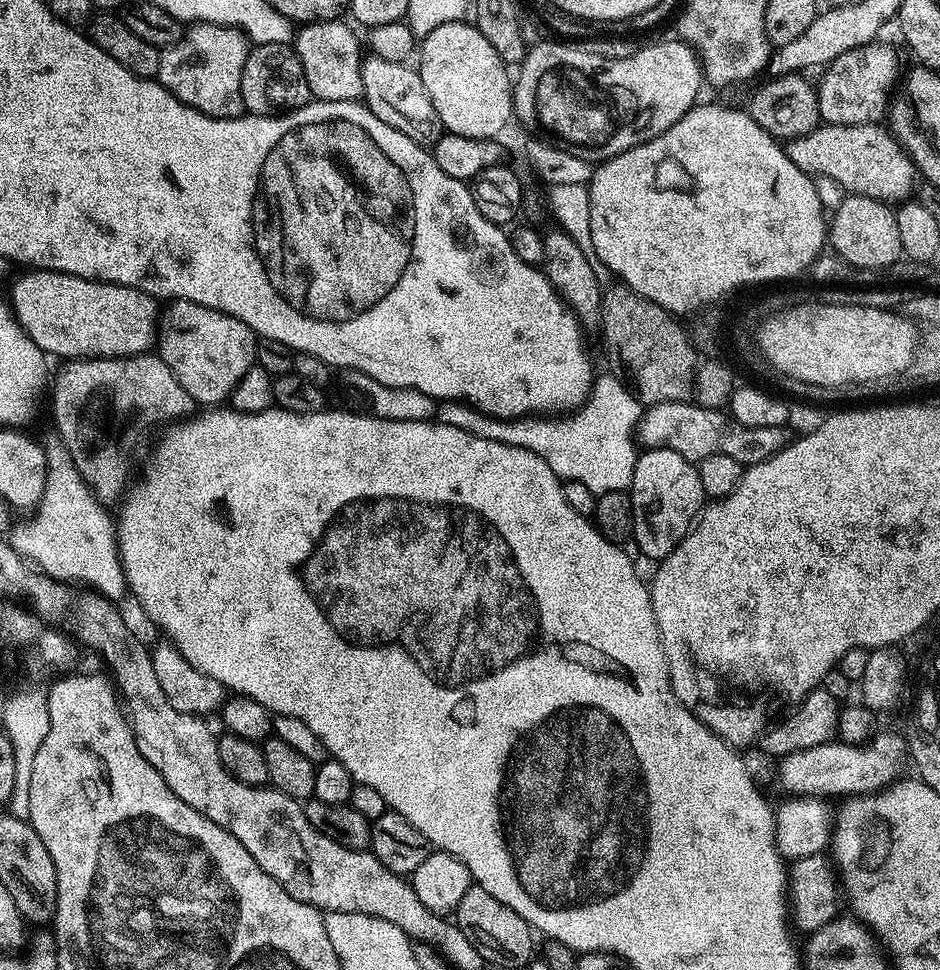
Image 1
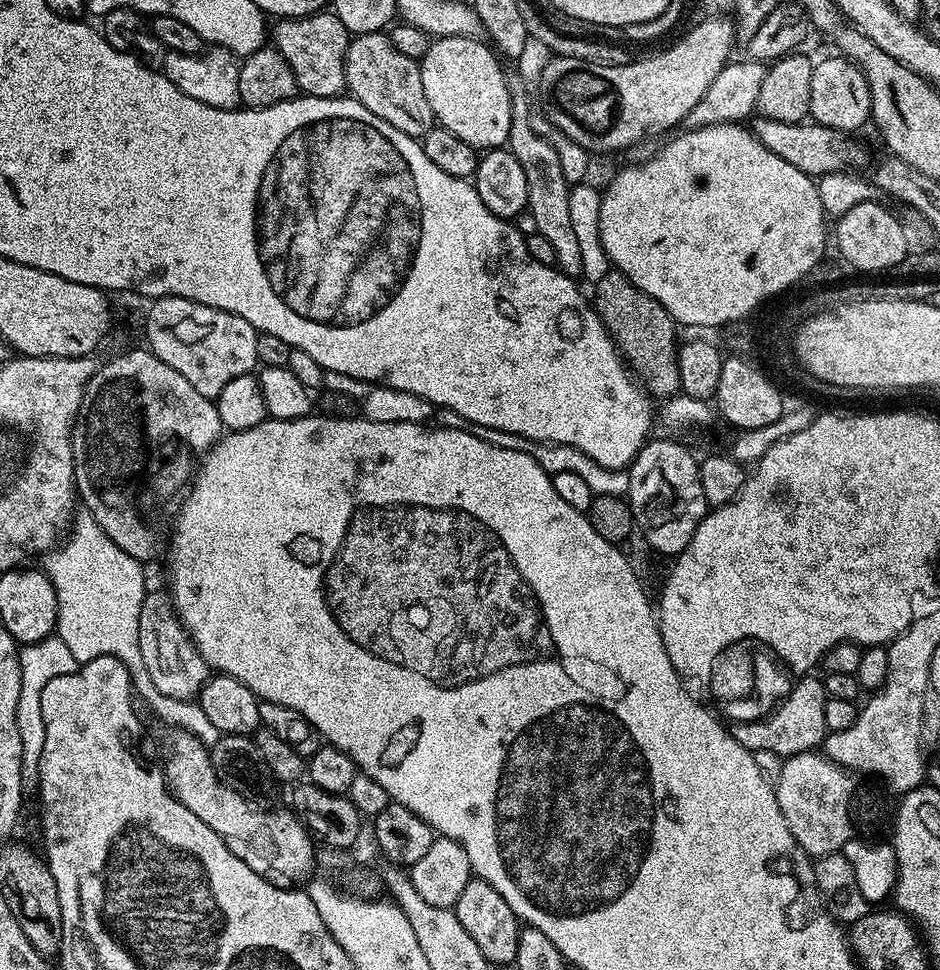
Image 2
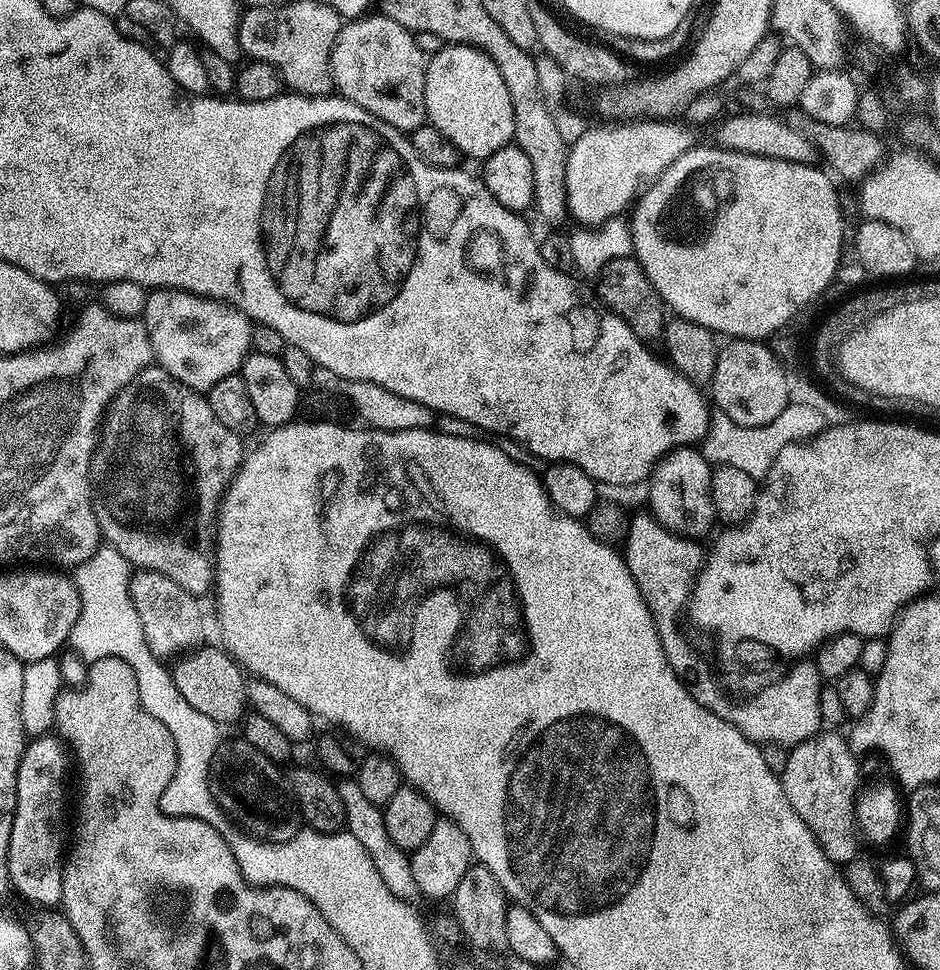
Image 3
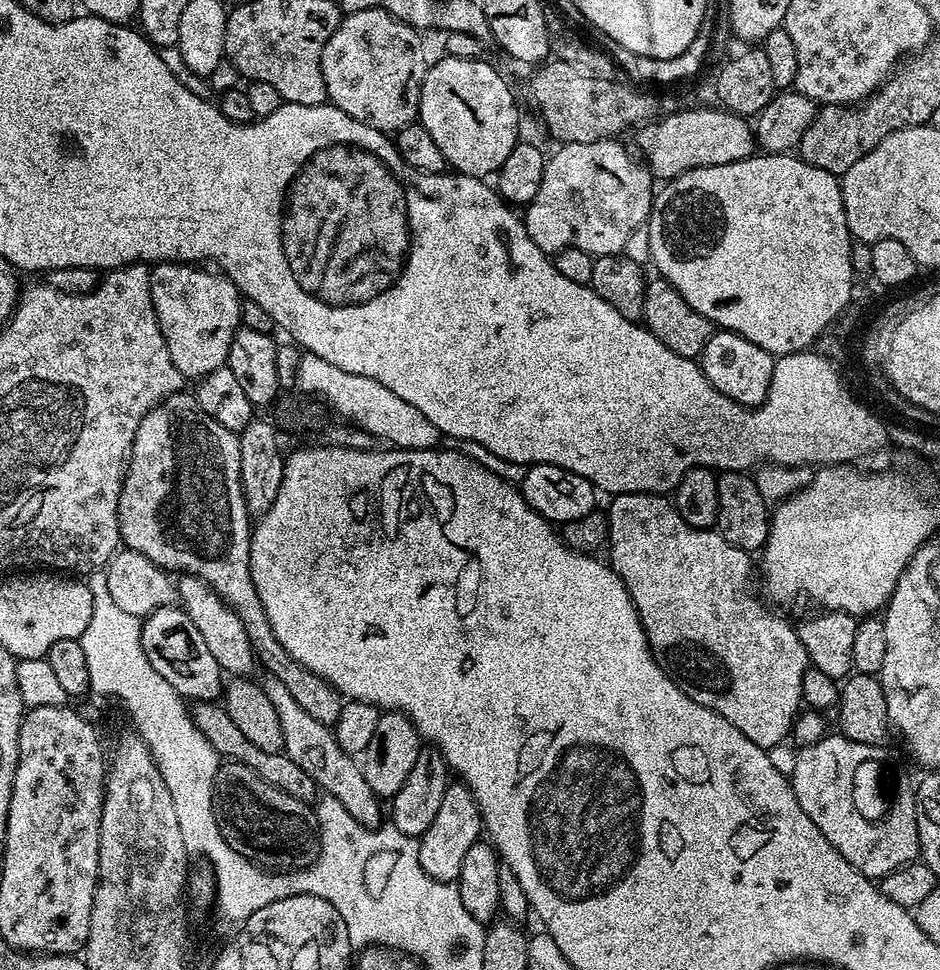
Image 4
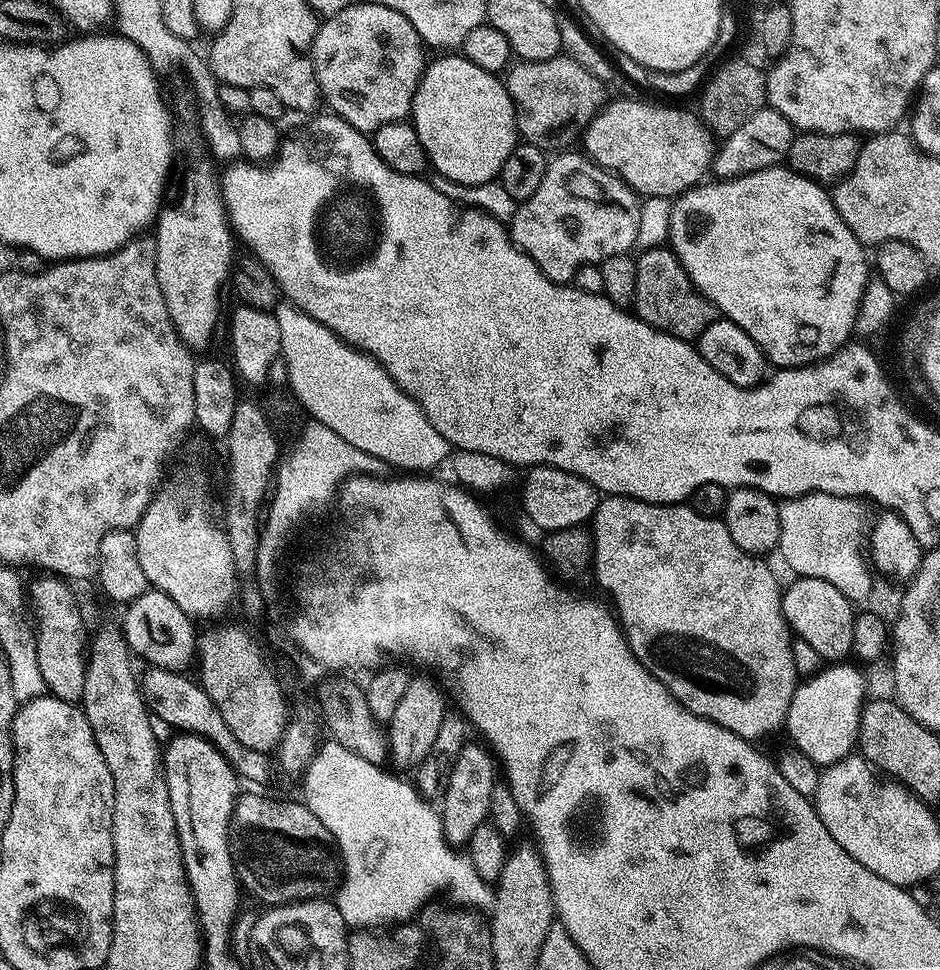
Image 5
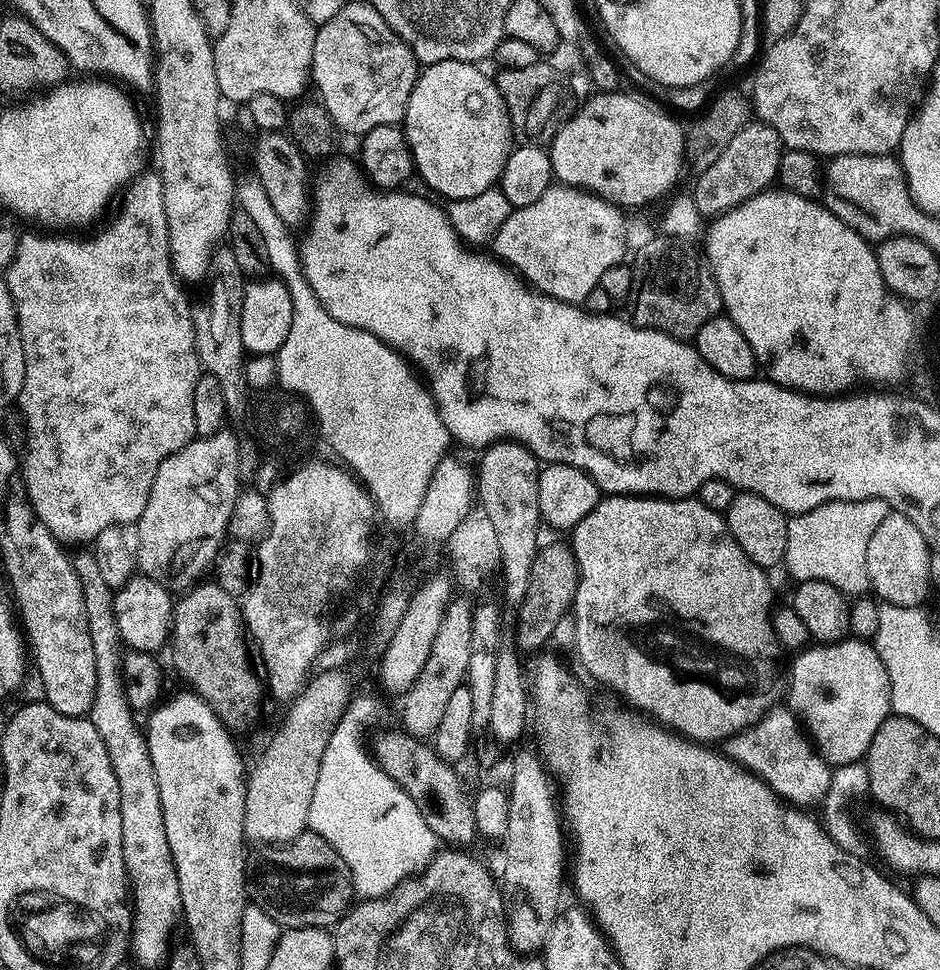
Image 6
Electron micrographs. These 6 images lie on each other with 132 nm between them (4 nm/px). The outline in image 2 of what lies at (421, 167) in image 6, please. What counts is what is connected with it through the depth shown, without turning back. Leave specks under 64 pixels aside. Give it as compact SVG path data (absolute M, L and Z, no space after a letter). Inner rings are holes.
M442 36L429 43L424 59L419 61L422 90L426 90L426 102L430 102L430 110L439 127L450 130L462 138L462 142L471 144L477 150L491 150L507 145L512 117L509 77L504 77L497 53L484 42L483 39L470 36Z

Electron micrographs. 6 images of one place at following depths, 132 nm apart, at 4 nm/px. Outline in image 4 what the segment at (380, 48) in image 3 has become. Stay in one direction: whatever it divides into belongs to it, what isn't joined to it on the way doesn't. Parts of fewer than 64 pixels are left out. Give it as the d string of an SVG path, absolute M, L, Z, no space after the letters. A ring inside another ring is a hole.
M380 8L347 13L322 50L322 78L326 82L328 100L338 110L350 114L350 118L385 134L395 134L407 124L417 123L426 71L420 36L417 29Z

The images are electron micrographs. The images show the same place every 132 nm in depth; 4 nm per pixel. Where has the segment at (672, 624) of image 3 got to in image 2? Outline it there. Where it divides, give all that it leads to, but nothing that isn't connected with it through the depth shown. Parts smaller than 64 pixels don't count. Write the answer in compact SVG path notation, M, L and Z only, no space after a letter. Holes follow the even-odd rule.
M816 674L804 676L792 687L791 694L776 705L774 711L763 720L740 722L731 729L732 737L746 751L760 754L760 751L773 752L779 758L787 758L811 752L823 745L829 730L826 726L826 702L830 699L824 689L824 681Z

